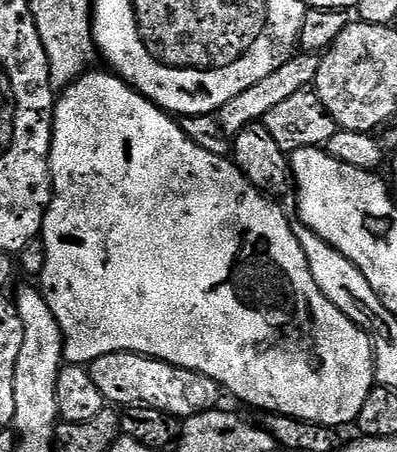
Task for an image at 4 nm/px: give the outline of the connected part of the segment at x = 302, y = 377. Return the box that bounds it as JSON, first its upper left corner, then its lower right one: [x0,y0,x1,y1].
[40,72,374,428]

